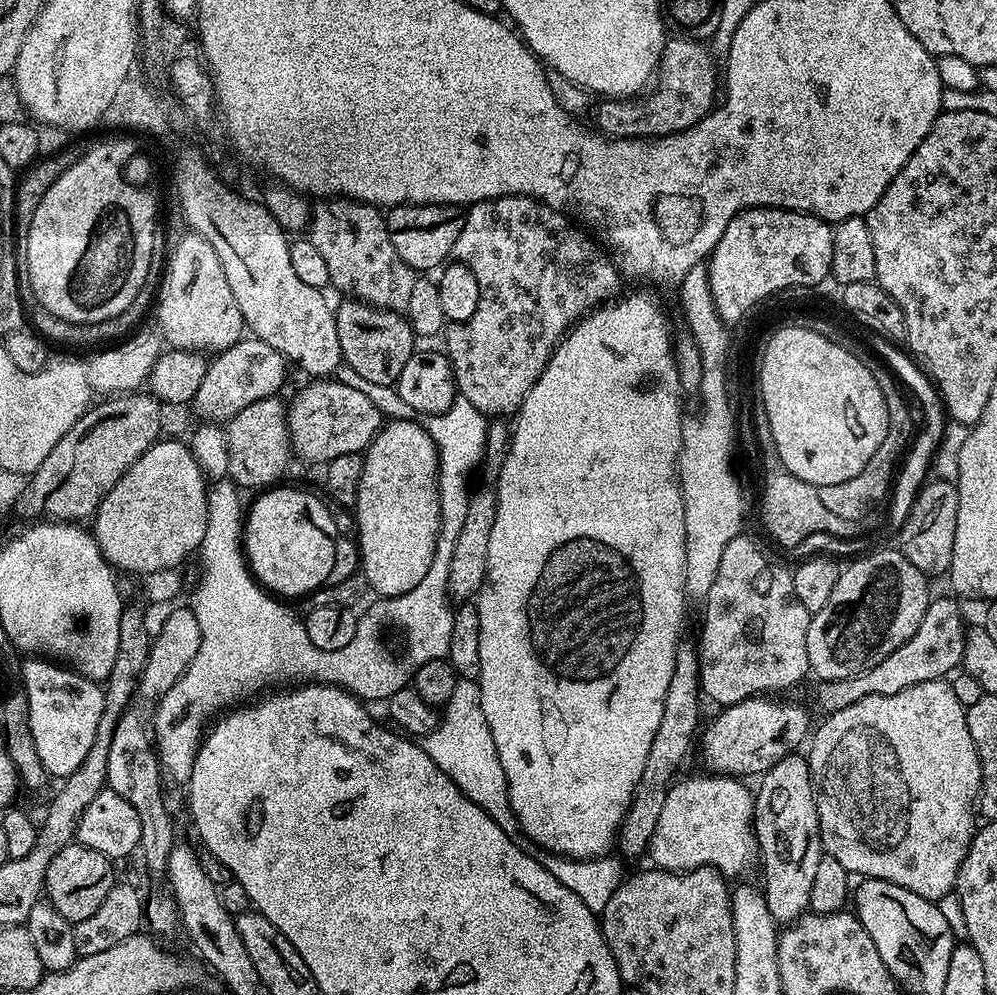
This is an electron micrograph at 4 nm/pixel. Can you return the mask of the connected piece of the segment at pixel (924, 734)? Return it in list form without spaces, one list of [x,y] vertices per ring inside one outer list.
[[[947,679],[931,680],[910,686],[898,694],[889,696],[867,696],[846,710],[838,710],[827,717],[828,720],[820,729],[810,736],[812,749],[806,752],[808,769],[812,775],[812,787],[816,794],[816,809],[820,819],[820,843],[827,855],[838,858],[849,874],[856,878],[870,880],[885,880],[894,886],[902,886],[902,890],[910,890],[927,900],[938,902],[955,889],[956,875],[968,853],[968,847],[974,833],[977,831],[977,813],[974,809],[978,804],[980,794],[980,759],[974,746],[974,738],[970,738],[968,714],[954,698],[954,690]]]

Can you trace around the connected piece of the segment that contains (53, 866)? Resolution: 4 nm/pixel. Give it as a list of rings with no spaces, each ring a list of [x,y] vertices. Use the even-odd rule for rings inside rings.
[[[78,843],[67,844],[50,862],[44,879],[44,892],[48,903],[62,914],[73,926],[81,924],[98,906],[102,906],[102,898],[110,894],[113,884],[117,883],[118,876],[113,861],[107,860],[98,850],[90,850]]]

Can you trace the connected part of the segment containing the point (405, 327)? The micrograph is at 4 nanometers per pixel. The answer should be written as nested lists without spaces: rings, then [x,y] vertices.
[[[344,298],[341,301],[340,305],[335,305],[334,311],[343,363],[352,367],[359,377],[379,387],[395,385],[398,374],[402,374],[406,362],[410,362],[418,343],[407,319],[399,312],[373,308],[363,300]]]

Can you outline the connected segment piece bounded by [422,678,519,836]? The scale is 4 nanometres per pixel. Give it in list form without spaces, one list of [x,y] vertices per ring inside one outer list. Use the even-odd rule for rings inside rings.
[[[457,679],[454,694],[444,706],[440,723],[428,736],[423,737],[422,747],[434,764],[475,805],[490,814],[505,833],[512,836],[519,831],[519,824],[509,804],[508,780],[482,711],[481,690],[477,681]]]

